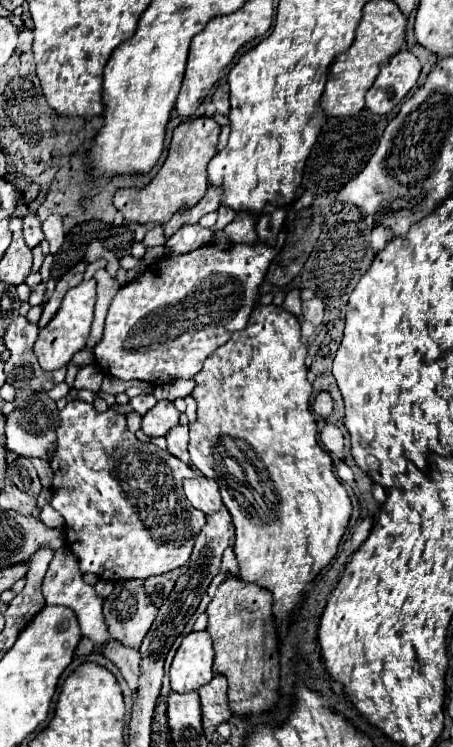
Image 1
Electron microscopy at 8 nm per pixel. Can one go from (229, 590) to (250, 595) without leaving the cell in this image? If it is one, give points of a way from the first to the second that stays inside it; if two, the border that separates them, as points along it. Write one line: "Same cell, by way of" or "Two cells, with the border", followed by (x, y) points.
Same cell, by way of (238, 591)

